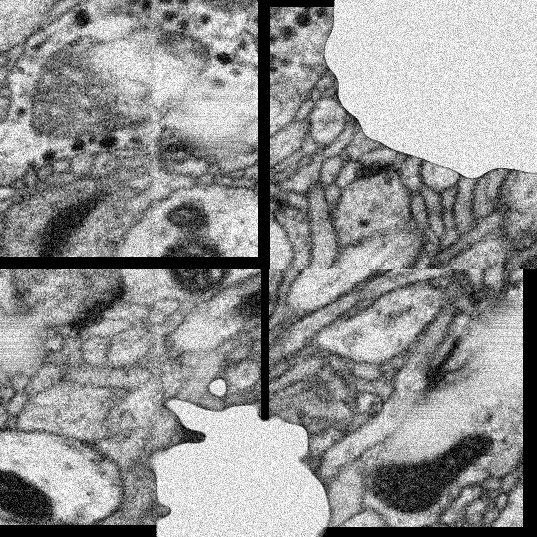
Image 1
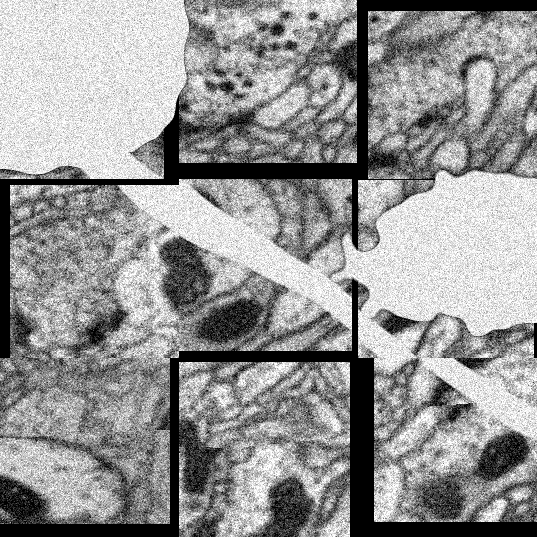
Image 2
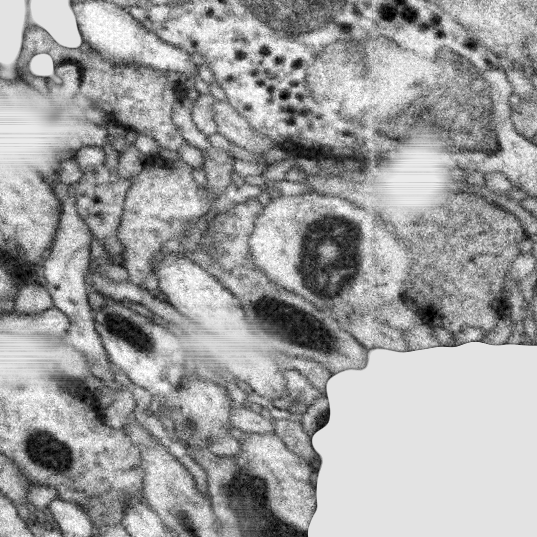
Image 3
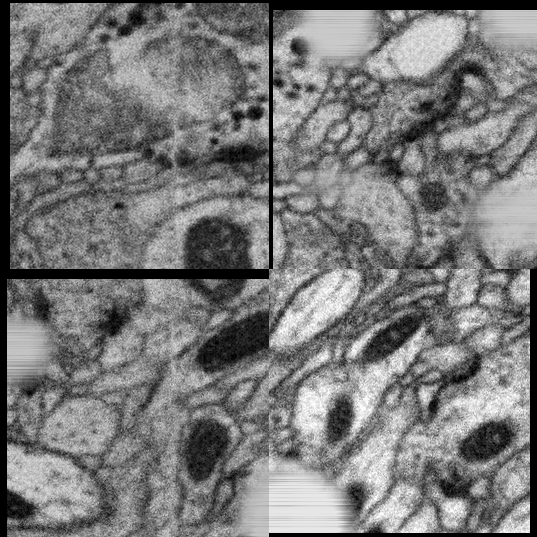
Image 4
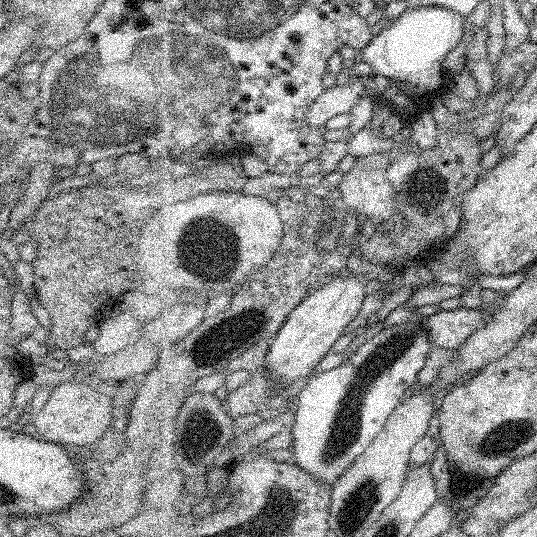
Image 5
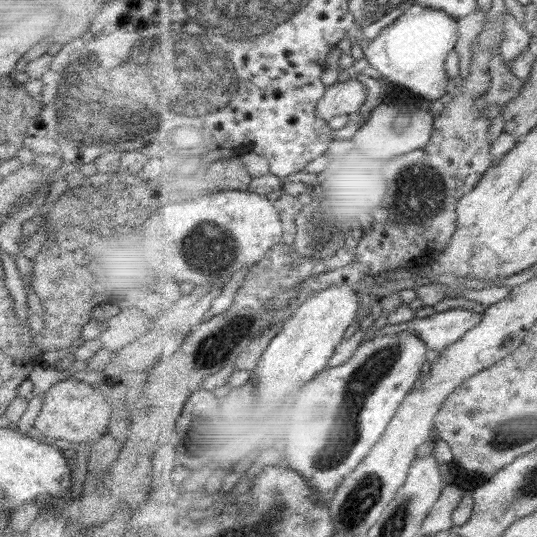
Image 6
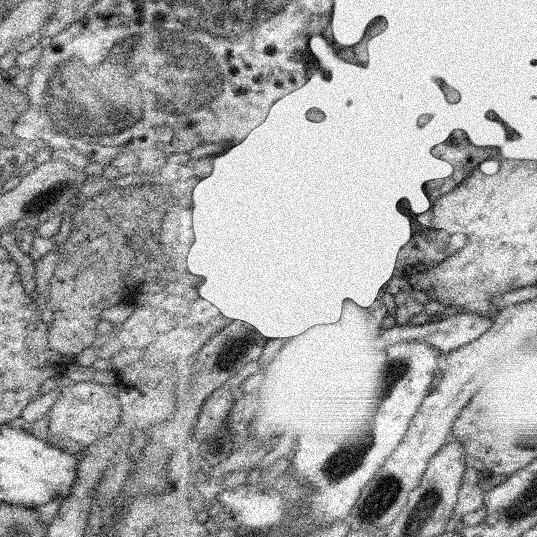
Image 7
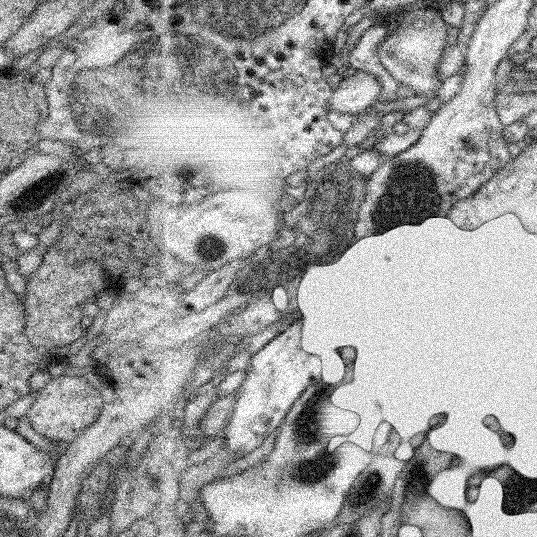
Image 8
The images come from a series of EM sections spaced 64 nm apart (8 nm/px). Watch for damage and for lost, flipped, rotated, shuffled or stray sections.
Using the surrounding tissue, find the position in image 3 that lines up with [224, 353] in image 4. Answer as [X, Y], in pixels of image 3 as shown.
[318, 343]

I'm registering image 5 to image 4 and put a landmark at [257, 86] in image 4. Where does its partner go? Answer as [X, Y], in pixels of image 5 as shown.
[247, 84]

